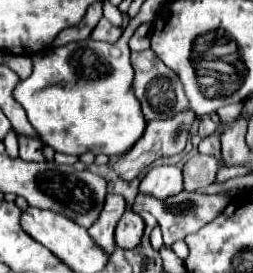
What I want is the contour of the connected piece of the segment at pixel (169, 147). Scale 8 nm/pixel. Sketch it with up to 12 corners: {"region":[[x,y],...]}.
{"region":[[191,108],[151,120],[113,164],[121,180],[137,178],[157,158],[181,154],[195,126]]}

